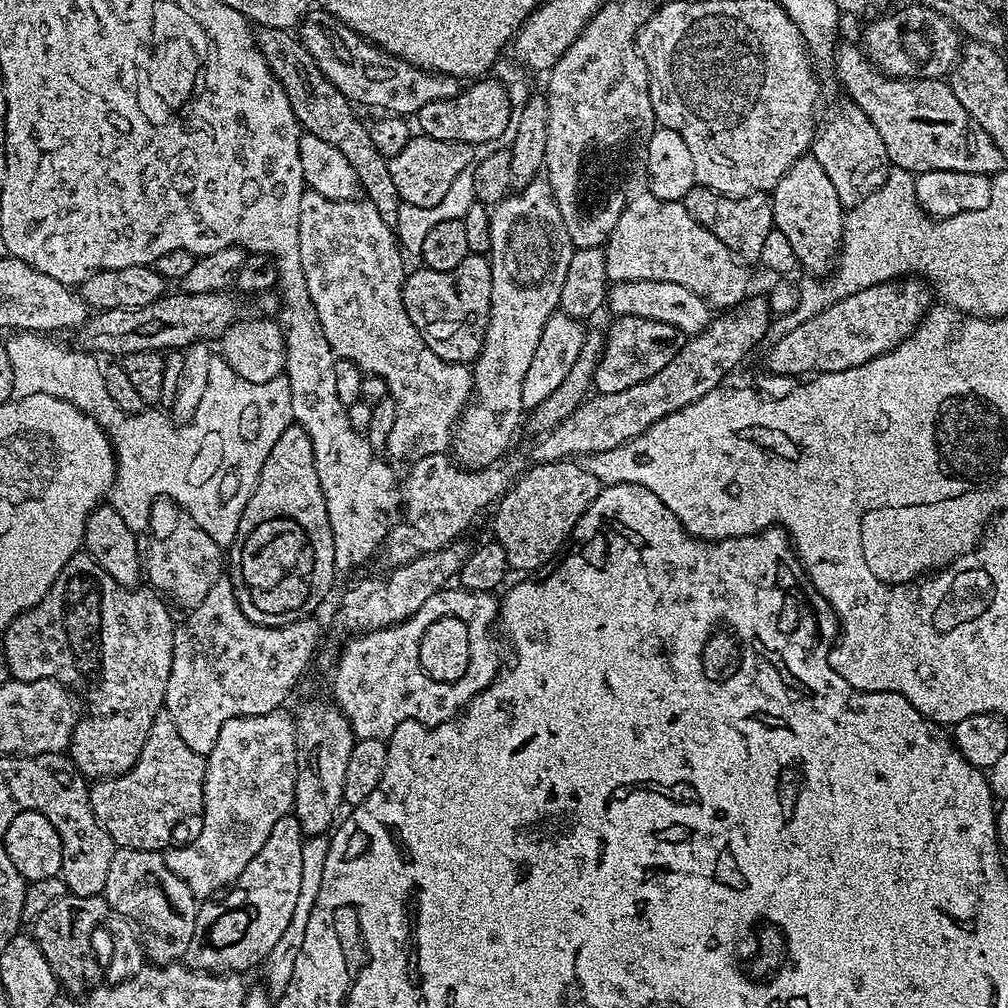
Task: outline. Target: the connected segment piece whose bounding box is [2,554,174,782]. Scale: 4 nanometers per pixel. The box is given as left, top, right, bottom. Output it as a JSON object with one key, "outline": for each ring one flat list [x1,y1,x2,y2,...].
{"outline":[[77,554,62,566,47,594,32,608,19,612,2,633,2,655,11,679,57,680,88,703,89,716,85,720,83,717,72,731,66,755,76,771,89,781,107,780,132,769,138,754,142,754,142,746,146,746,146,734,150,734,154,718,164,708,174,646,174,619,167,606,155,591,144,586,124,588,103,572,95,560]]}

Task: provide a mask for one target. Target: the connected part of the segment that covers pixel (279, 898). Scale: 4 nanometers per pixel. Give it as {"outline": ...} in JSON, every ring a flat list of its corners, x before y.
{"outline":[[295,814,278,818,266,846,250,858,250,866,242,870,235,885,223,894,208,898,197,907,194,922,194,938,186,963,200,972,247,973,247,968,263,965,267,955,275,947,278,938,286,933,294,906,298,902,298,890,302,890,302,850,305,835]]}

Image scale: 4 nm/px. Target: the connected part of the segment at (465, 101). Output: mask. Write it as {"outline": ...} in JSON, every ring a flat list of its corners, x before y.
{"outline":[[480,78,469,86,461,87,458,94,445,100,426,102,422,110,418,110,414,117,415,123,420,123,419,131,430,138,439,140,453,140,463,144,476,145,497,139,506,130,510,122,511,104,508,89,496,80]]}

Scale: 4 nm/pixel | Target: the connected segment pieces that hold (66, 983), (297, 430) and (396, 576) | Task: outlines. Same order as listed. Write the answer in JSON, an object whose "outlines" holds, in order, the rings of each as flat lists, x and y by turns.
{"outlines":[[[67,895,50,902,46,910,38,913,36,925,30,929,37,946,42,950,50,970,56,975,57,981,62,985,63,991,68,994,80,994,85,991,84,963,92,952,92,935,96,927,101,927,102,921,109,915,110,909,103,895,74,896]],[[295,422,288,425,286,430,282,430,282,435,278,437,278,442,274,442,274,447,270,449,270,455,266,457,266,462,262,462,262,470,258,474,258,482,246,502,246,510,238,522,238,534,234,542,230,545,232,552,232,565,227,565,226,572,232,582,232,592,236,595,238,606,250,622,277,628,286,626,295,620,303,620,313,615,312,611,327,598,332,592,332,583,336,580,338,569,334,562,334,538,330,530,330,518,326,514,326,498,322,494,322,486,318,482,318,470,314,466,314,446,310,442,310,434,302,430,302,426]],[[453,542,447,548,439,548,436,552,422,554,405,564,395,565,385,580,364,580,356,584,344,596,344,605,340,608,340,624,348,634,373,632,378,628,389,628,392,624,400,624,410,614,426,602,435,592,449,583,451,578,459,577,462,566,468,561,470,548,464,542]]]}

